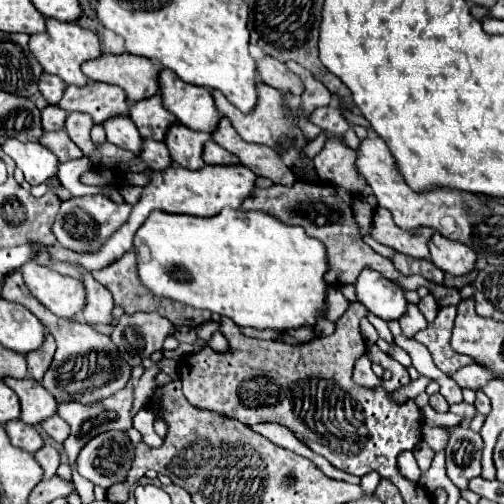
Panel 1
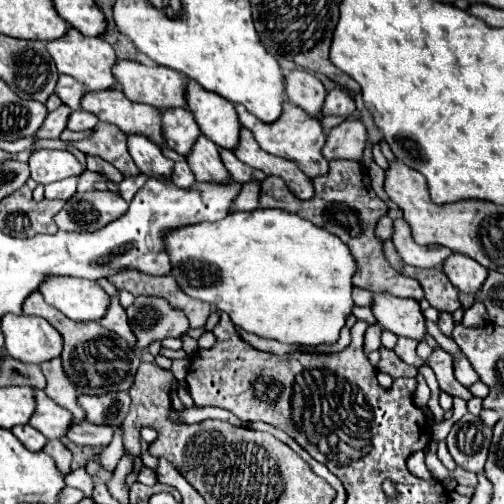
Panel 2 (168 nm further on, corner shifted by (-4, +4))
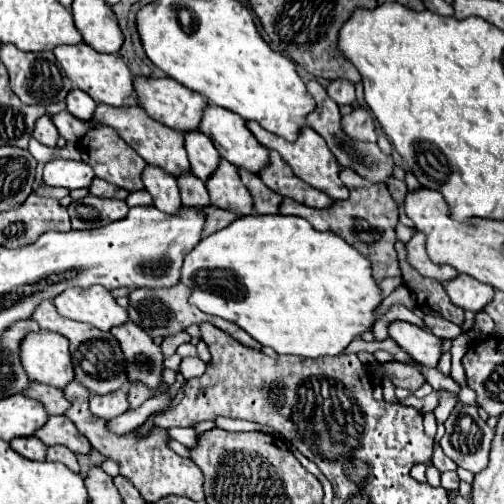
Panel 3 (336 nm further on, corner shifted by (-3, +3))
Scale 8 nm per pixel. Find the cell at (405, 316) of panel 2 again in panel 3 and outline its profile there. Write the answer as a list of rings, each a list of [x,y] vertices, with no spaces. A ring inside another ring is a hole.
[[[395,321],[389,327],[391,339],[419,365],[423,367],[437,367],[443,351],[441,339],[427,333],[421,327],[415,327],[405,321]]]

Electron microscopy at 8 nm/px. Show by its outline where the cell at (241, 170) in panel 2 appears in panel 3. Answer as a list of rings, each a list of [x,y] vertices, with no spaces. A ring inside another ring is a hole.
[[[239,169],[239,175],[241,175],[241,181],[245,183],[245,187],[253,195],[255,213],[259,213],[259,215],[279,215],[279,205],[283,203],[283,197],[279,193],[271,191],[267,185],[263,185],[263,181],[257,175],[253,175],[249,171],[243,171],[243,169]]]

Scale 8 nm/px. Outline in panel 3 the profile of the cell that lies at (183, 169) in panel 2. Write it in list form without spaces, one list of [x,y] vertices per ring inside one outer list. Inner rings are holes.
[[[181,175],[177,179],[177,185],[179,185],[179,191],[181,191],[183,205],[191,205],[193,209],[207,209],[207,207],[211,207],[207,187],[195,175]]]

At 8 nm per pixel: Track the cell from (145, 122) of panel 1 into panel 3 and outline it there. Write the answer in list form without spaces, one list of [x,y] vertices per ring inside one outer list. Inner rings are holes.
[[[185,133],[185,149],[189,153],[193,175],[201,181],[207,181],[207,177],[215,173],[221,161],[221,155],[211,143],[211,139],[203,133]]]

